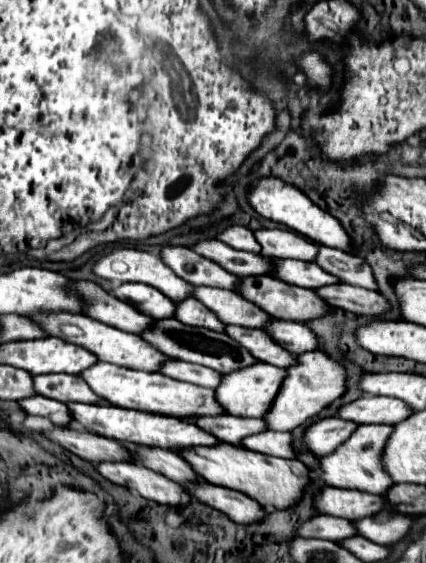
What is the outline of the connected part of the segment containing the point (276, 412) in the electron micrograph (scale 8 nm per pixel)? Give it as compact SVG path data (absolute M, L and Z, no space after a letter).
M321 351L303 353L297 359L299 359L299 365L287 369L287 379L285 379L269 415L265 417L267 425L273 431L293 431L293 429L301 427L311 417L319 415L323 409L327 409L331 403L335 403L339 397L343 397L347 393L349 375L347 375L347 369L339 361L331 359L329 355L325 355Z

